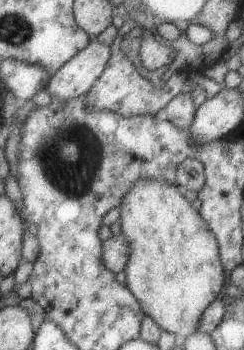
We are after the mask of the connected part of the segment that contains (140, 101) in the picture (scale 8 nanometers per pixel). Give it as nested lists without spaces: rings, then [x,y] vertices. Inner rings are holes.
[[[130,17],[130,21],[125,20],[125,24],[119,29],[118,37],[111,45],[112,55],[105,72],[98,79],[93,87],[89,98],[92,107],[96,110],[108,110],[119,113],[120,115],[131,118],[142,114],[162,115],[165,107],[178,95],[184,93],[186,85],[189,83],[188,73],[180,70],[174,73],[169,79],[167,87],[159,90],[154,83],[146,79],[134,65],[134,62],[124,53],[124,38],[136,27],[140,26],[138,21]]]

